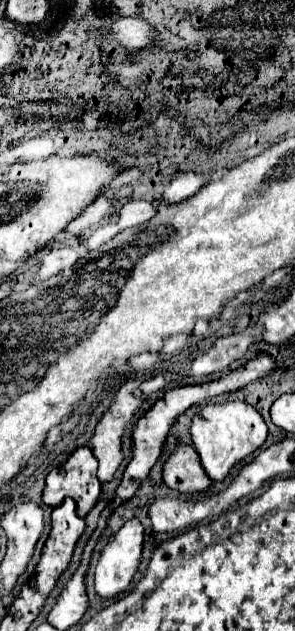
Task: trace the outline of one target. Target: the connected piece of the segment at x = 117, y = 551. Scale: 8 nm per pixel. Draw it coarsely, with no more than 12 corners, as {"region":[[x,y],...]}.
{"region":[[129,520],[103,548],[95,592],[125,592],[143,556],[143,524]]}

